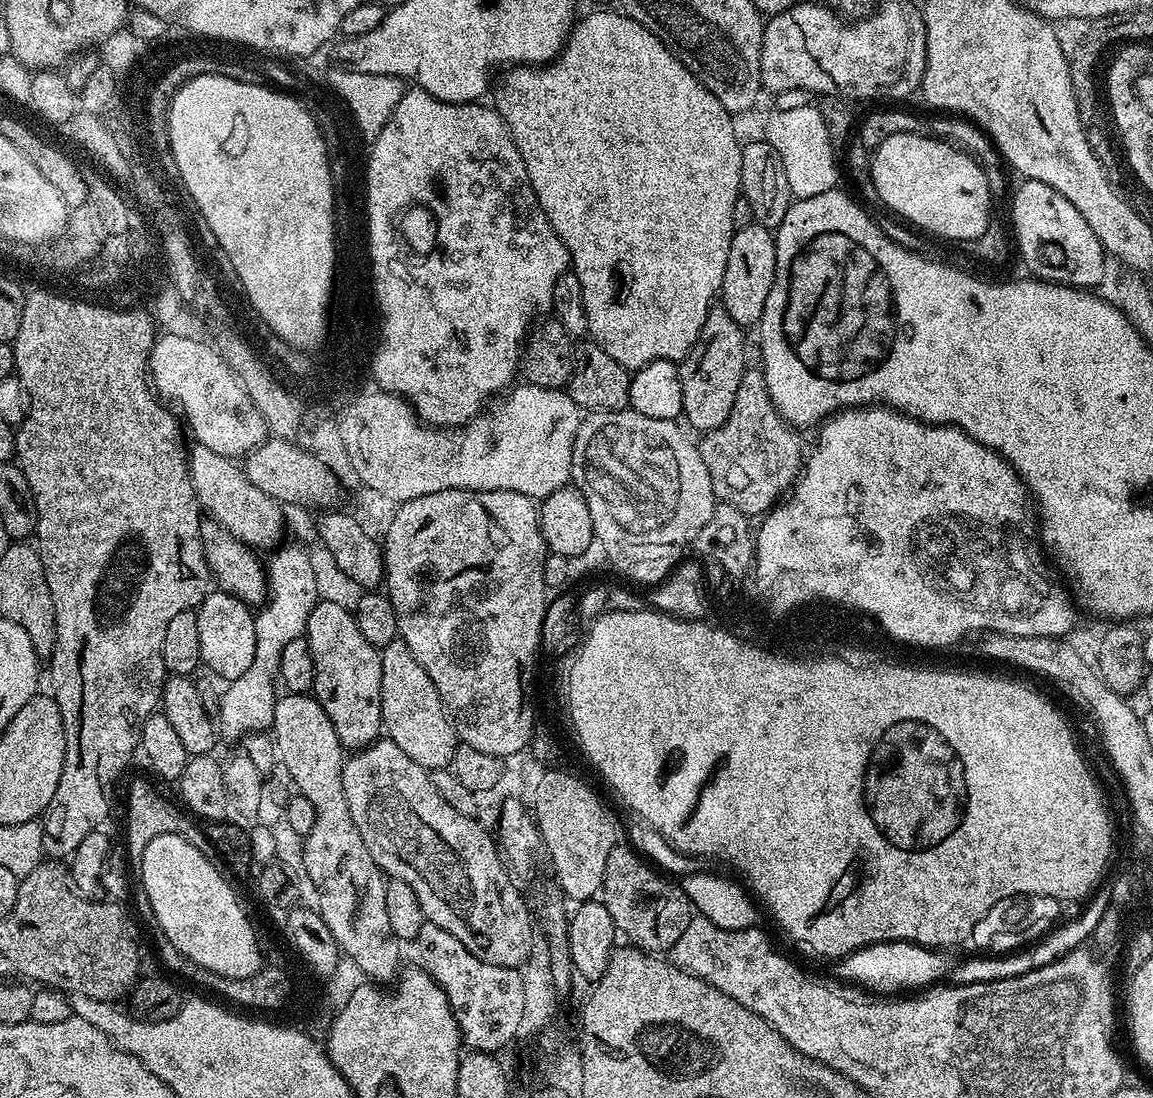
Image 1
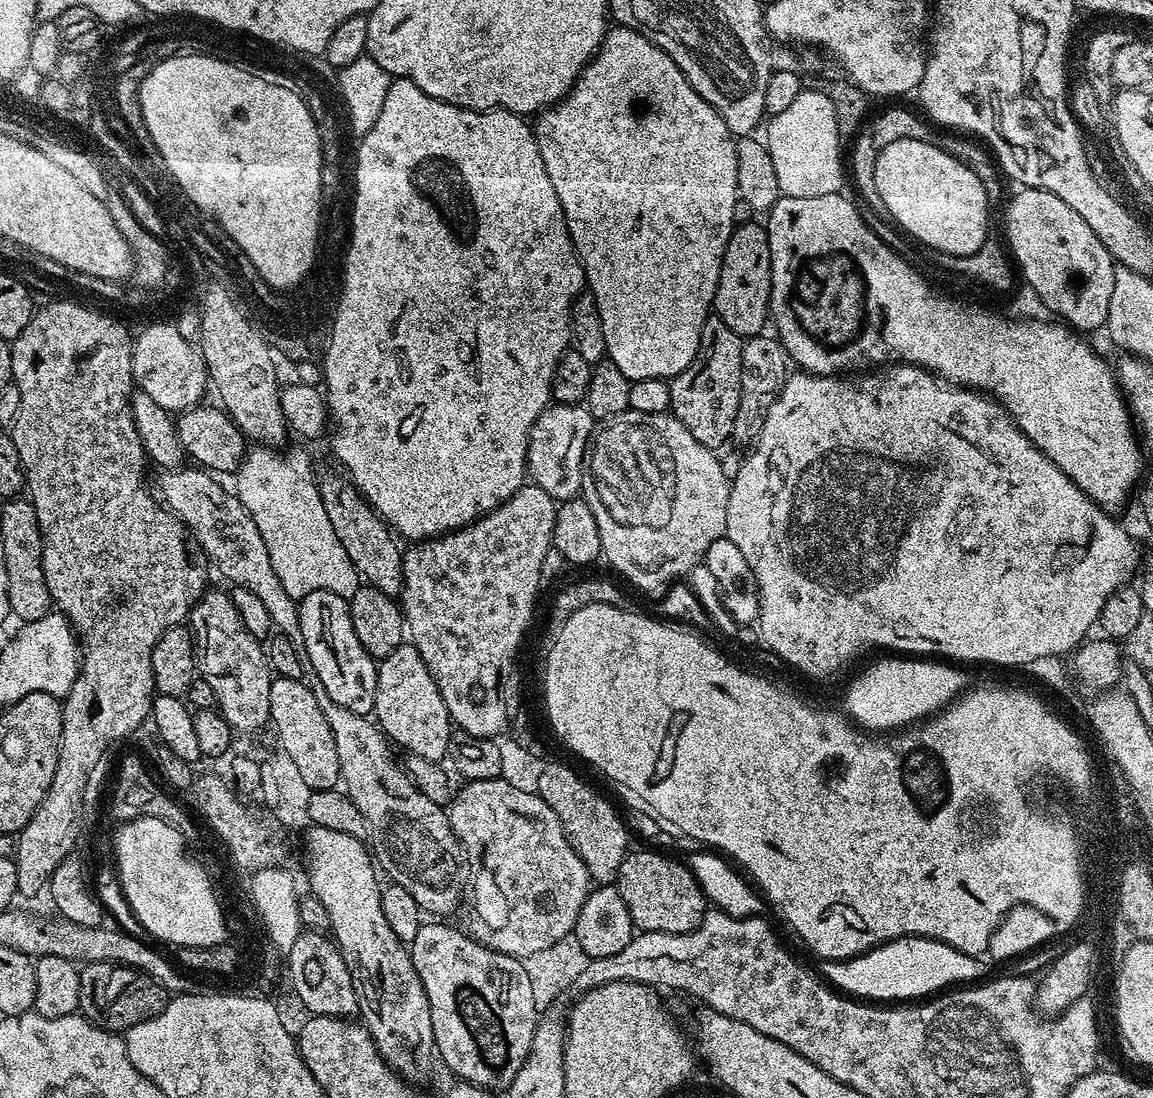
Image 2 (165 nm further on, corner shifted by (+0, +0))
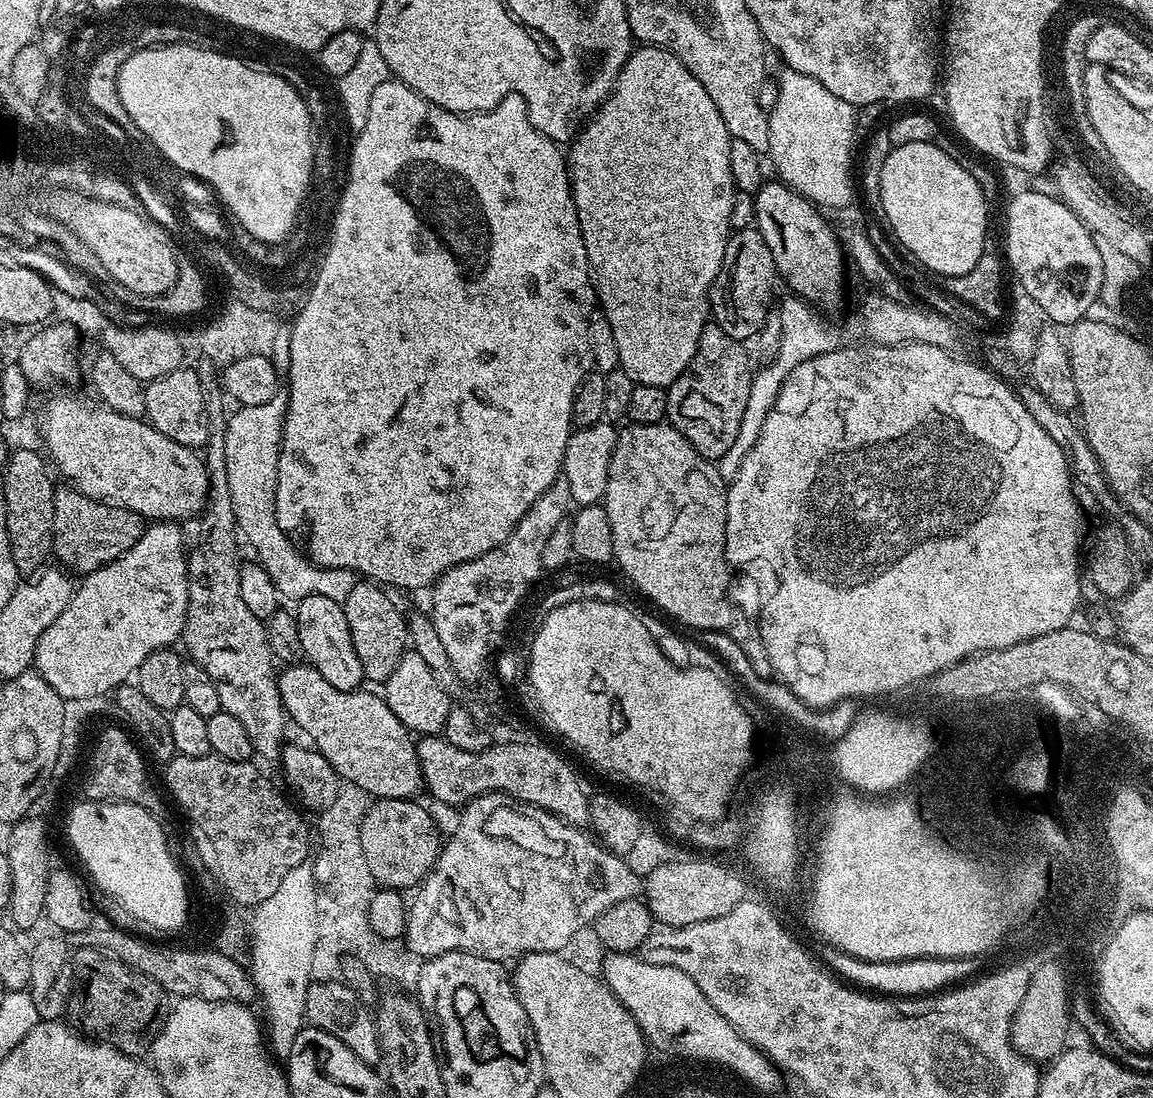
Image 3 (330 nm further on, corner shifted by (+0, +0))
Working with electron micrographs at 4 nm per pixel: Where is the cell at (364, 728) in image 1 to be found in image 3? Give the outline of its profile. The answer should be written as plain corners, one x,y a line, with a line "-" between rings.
321,596
302,598
295,605
294,615
307,663
316,668
318,674
322,674
322,678
334,686
334,690
357,691
365,683
364,671
358,650
354,650
354,642
350,638
350,626
346,626
343,603

